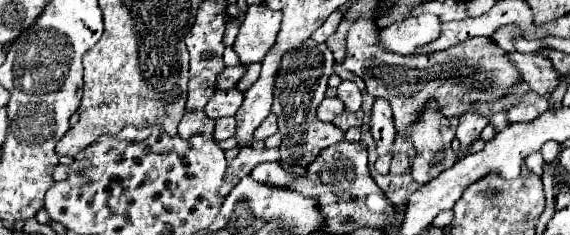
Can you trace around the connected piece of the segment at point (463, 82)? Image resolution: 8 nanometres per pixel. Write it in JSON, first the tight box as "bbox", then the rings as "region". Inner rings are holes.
{"bbox":[341,18,521,134],"region":[[[371,18],[353,20],[347,32],[347,54],[341,66],[363,78],[371,96],[389,100],[399,134],[409,122],[417,120],[417,112],[421,112],[429,98],[437,100],[445,114],[459,116],[477,100],[491,102],[501,98],[507,94],[511,84],[521,78],[513,64],[505,60],[505,52],[501,52],[489,38],[471,38],[433,54],[403,56],[385,50],[379,42],[379,32],[381,30]]]}

